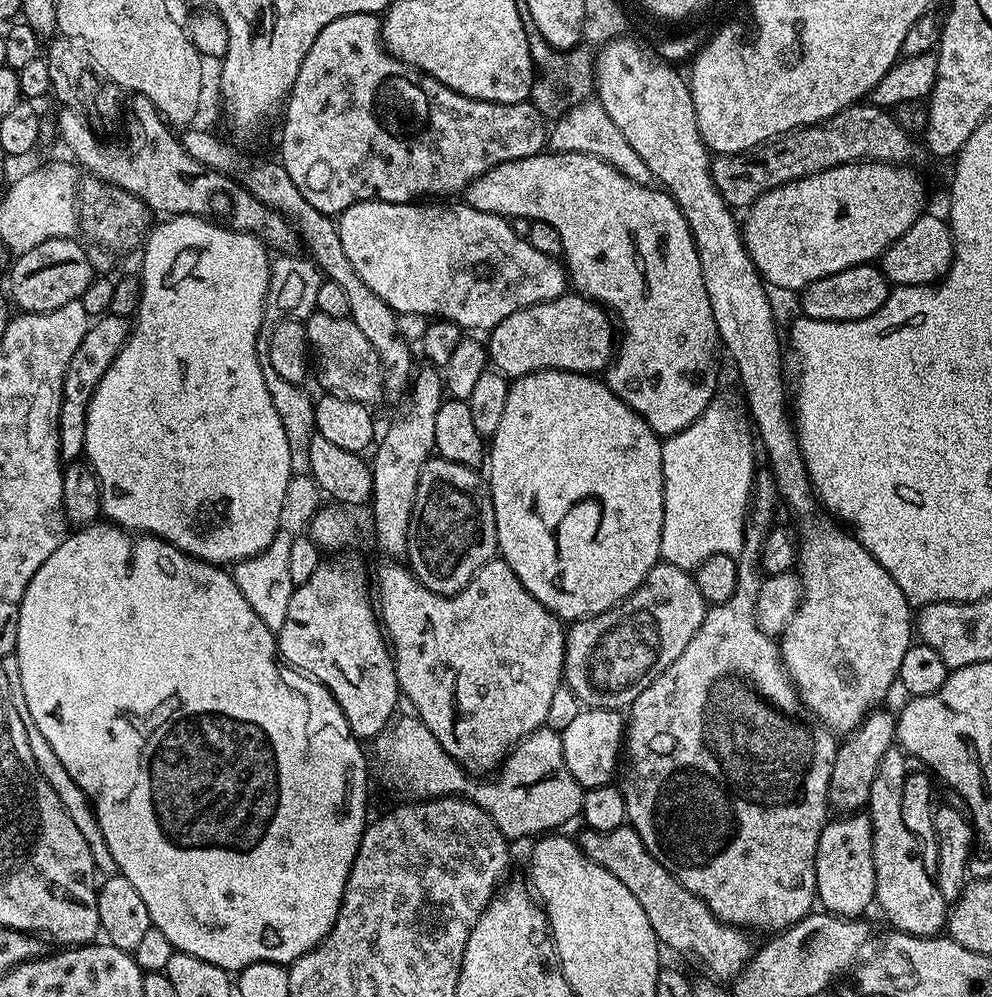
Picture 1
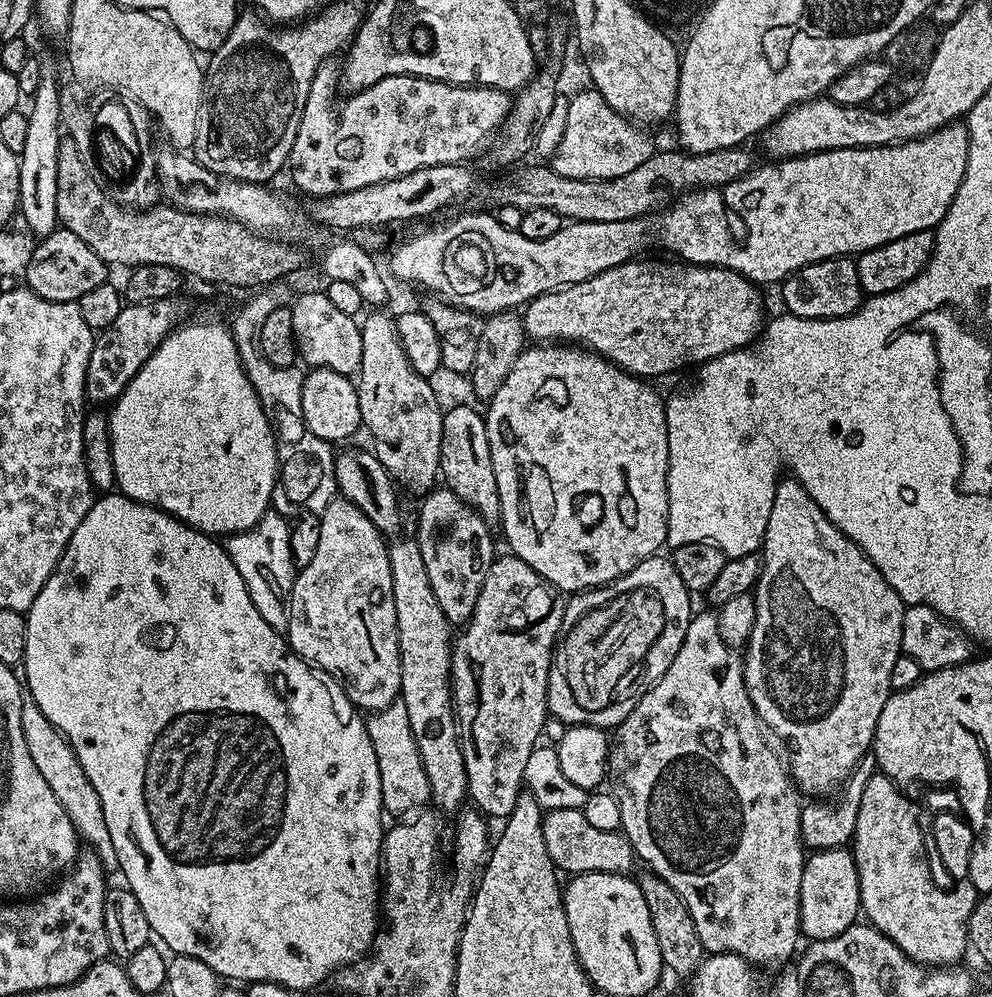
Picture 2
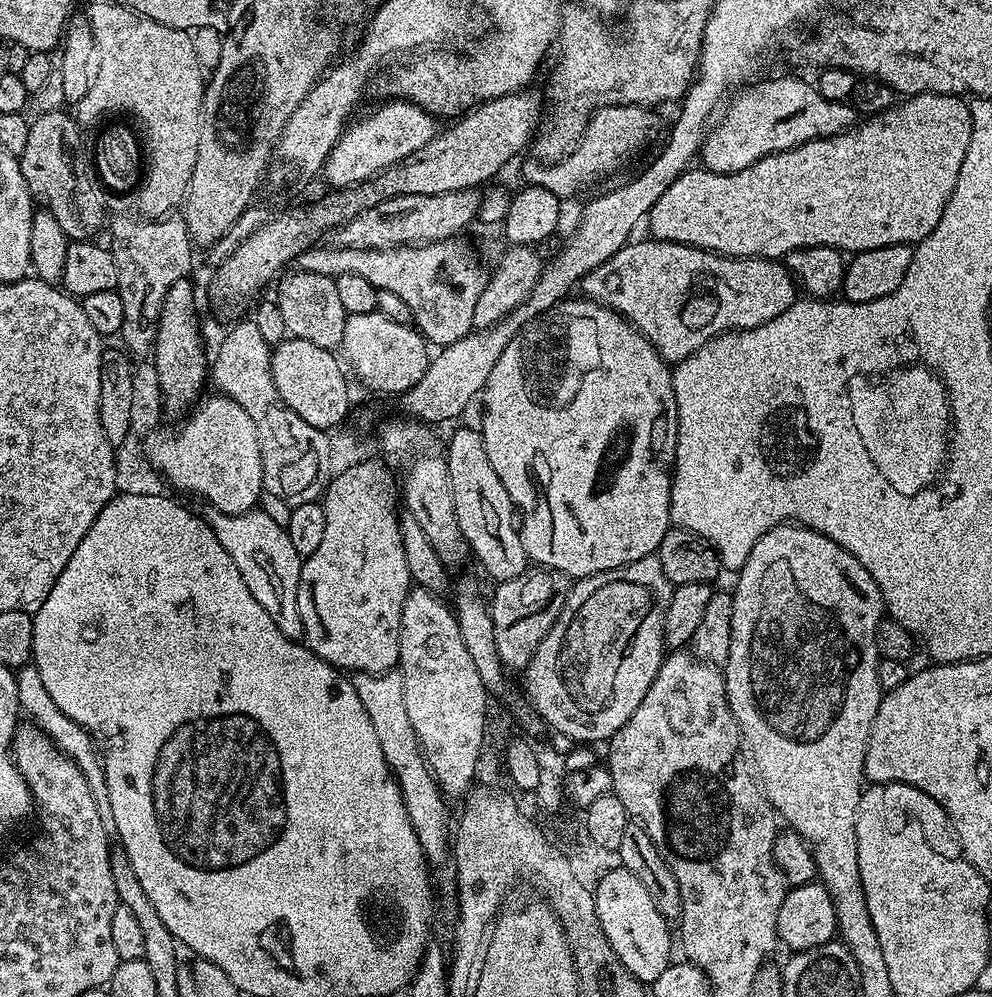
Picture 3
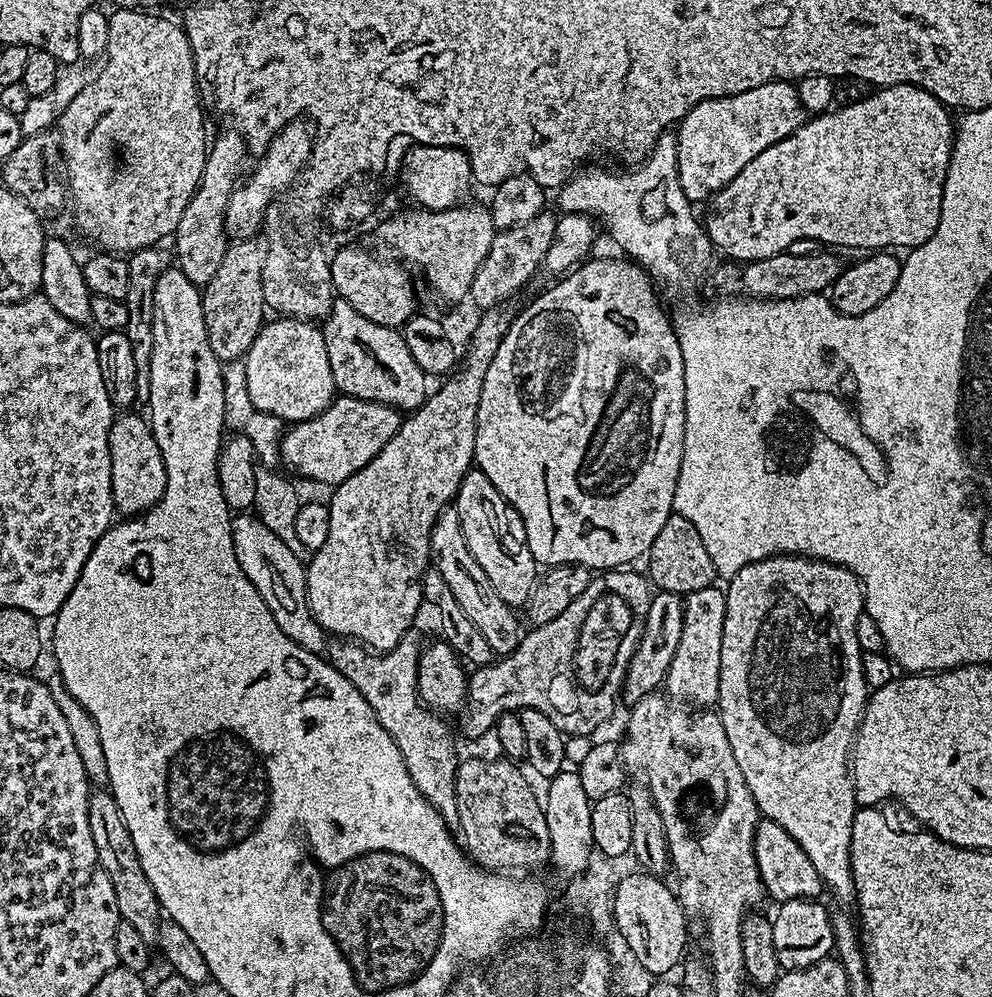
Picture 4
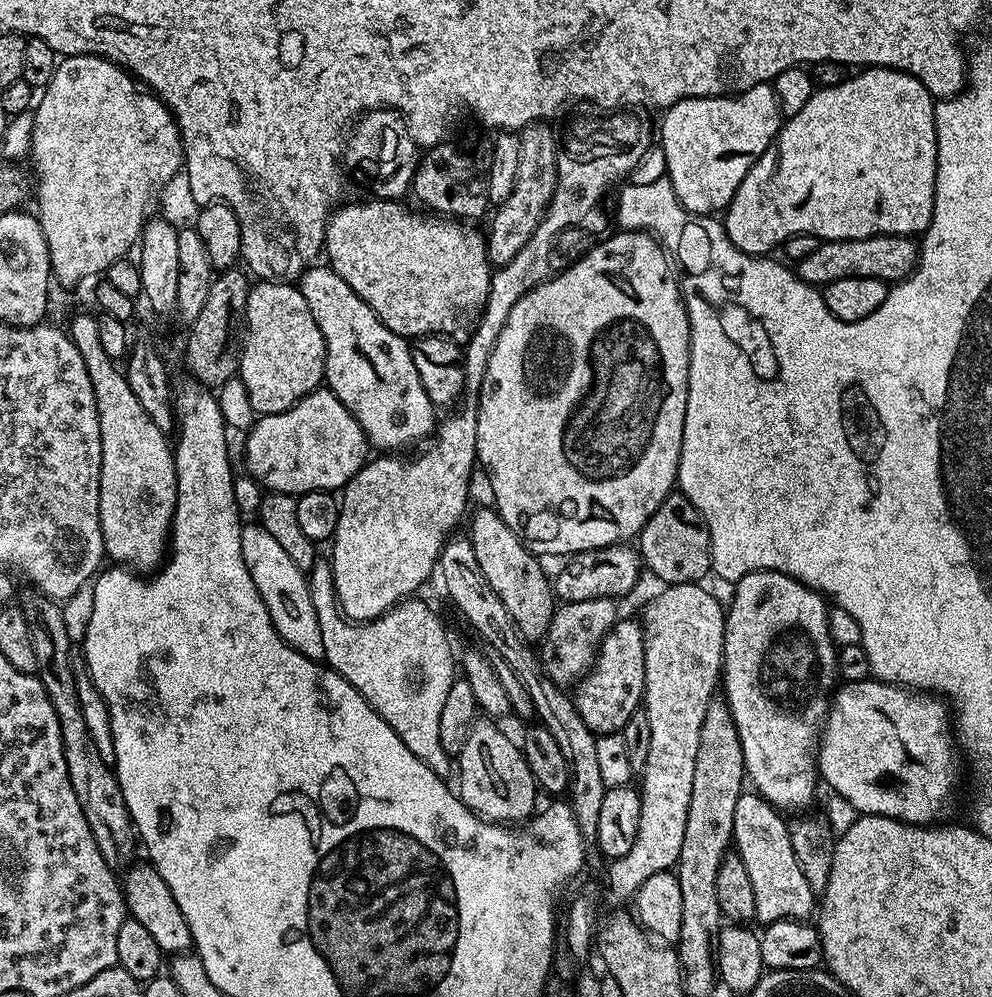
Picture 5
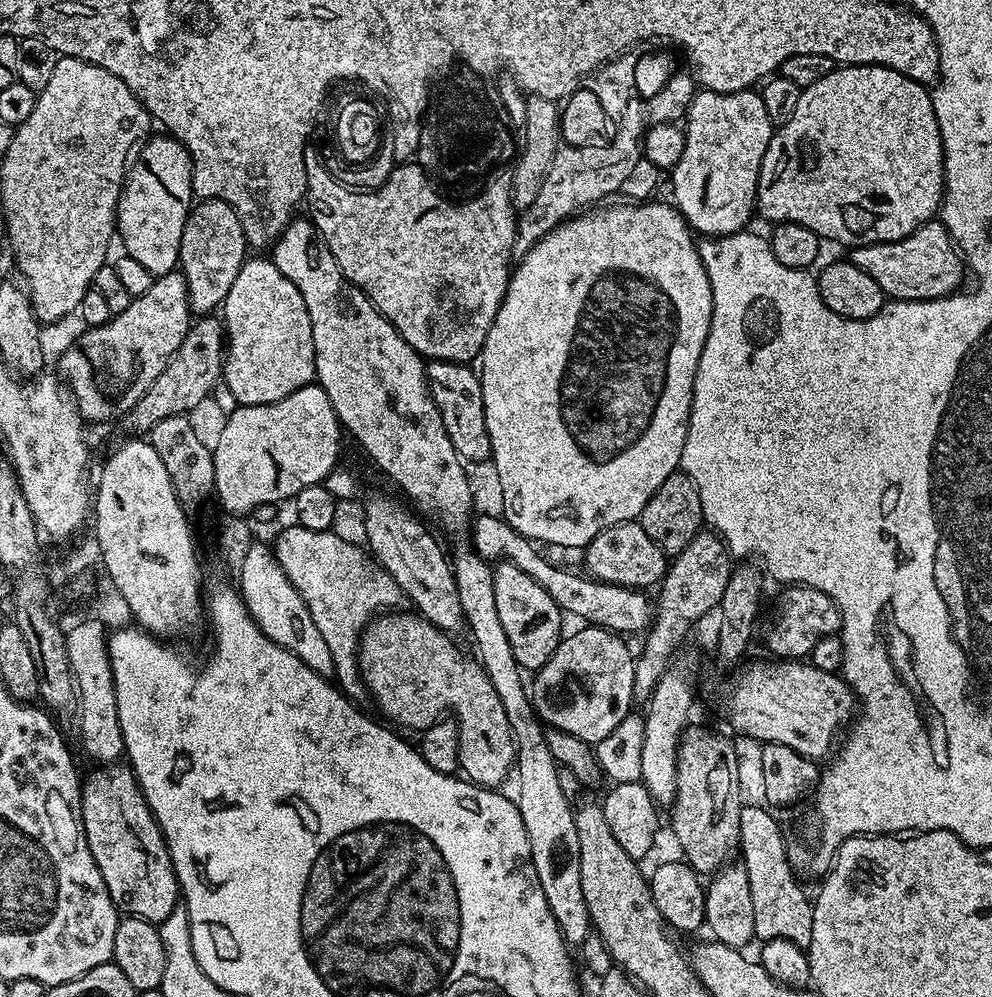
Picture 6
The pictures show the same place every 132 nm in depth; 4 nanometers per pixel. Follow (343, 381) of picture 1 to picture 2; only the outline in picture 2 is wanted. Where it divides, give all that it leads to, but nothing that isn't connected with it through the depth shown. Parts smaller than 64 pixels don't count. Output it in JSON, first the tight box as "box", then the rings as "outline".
{"box":[290,290,362,377],"outline":[[[324,290],[304,292],[295,300],[296,297],[291,301],[290,307],[299,359],[305,360],[309,369],[329,368],[343,376],[355,377],[362,362],[362,334],[357,317],[337,310]]]}

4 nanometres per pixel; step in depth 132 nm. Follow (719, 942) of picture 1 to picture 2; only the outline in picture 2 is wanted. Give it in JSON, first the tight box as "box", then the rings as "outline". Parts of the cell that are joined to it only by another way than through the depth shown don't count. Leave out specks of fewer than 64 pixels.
{"box":[542,808,637,876],"outline":[[[557,808],[543,813],[542,838],[546,838],[546,854],[561,873],[613,872],[619,876],[631,873],[632,863],[637,863],[636,851],[624,837],[623,831],[597,830],[591,822],[586,822],[579,808]]]}

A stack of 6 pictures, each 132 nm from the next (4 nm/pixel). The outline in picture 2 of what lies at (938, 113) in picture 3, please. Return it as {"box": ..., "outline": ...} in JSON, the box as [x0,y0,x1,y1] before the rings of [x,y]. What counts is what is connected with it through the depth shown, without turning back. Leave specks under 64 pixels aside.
{"box":[392,122,969,314],"outline":[[[957,122],[942,126],[917,140],[907,140],[901,144],[887,144],[877,148],[839,148],[829,152],[809,152],[806,156],[780,158],[775,162],[768,162],[772,164],[762,165],[761,168],[759,165],[751,172],[747,172],[742,178],[738,178],[729,184],[724,184],[720,188],[706,188],[689,192],[681,196],[679,200],[669,204],[666,210],[657,211],[651,219],[648,216],[638,216],[634,220],[623,220],[622,222],[586,222],[585,220],[577,220],[565,223],[558,230],[558,234],[550,234],[550,238],[542,238],[541,240],[526,238],[520,231],[506,230],[506,226],[502,226],[495,215],[487,216],[484,212],[472,212],[469,216],[460,216],[457,220],[452,220],[449,224],[442,225],[441,228],[428,228],[425,232],[420,232],[417,236],[412,236],[409,240],[402,241],[392,252],[392,272],[398,279],[405,280],[408,284],[421,284],[428,291],[428,294],[443,300],[445,304],[452,304],[455,308],[467,308],[470,312],[495,314],[519,309],[536,296],[541,296],[547,292],[555,292],[557,288],[562,288],[566,284],[586,282],[590,278],[594,278],[594,274],[602,274],[602,270],[628,263],[635,255],[634,248],[636,244],[642,243],[649,236],[650,239],[657,240],[662,247],[670,248],[674,255],[681,256],[684,259],[681,261],[687,262],[689,265],[729,268],[732,272],[741,272],[747,280],[752,281],[757,286],[765,286],[764,284],[776,286],[785,280],[791,272],[807,264],[813,264],[819,260],[834,258],[835,256],[851,257],[853,254],[870,250],[874,246],[894,242],[906,234],[927,232],[939,228],[942,218],[946,218],[946,210],[950,210],[950,206],[954,202],[954,194],[958,194],[958,186],[962,186],[962,178],[966,174],[969,150],[968,125],[964,122]]]}

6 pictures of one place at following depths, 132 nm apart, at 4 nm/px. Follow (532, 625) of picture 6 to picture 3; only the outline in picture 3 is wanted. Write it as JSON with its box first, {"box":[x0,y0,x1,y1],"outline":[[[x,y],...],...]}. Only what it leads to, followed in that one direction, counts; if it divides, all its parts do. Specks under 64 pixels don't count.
{"box":[446,428,529,581],"outline":[[[472,428],[458,429],[446,440],[446,455],[450,490],[454,494],[454,514],[467,551],[476,555],[477,562],[484,567],[486,575],[493,576],[493,581],[516,578],[529,567],[528,552],[520,536],[517,509],[510,494],[506,494],[506,486],[502,486],[502,478],[498,478],[494,466],[490,466],[483,435],[477,429],[476,432]]]}

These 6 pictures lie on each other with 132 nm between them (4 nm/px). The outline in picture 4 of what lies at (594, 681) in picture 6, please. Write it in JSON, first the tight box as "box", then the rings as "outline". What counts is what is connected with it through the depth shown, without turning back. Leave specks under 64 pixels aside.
{"box":[622,591,684,705],"outline":[[[657,591],[650,602],[650,610],[646,614],[644,629],[636,647],[636,653],[630,658],[628,669],[624,675],[622,700],[625,705],[636,704],[644,696],[657,691],[663,685],[670,662],[674,658],[674,650],[678,650],[678,638],[682,638],[682,622],[684,621],[684,602],[672,592]]]}

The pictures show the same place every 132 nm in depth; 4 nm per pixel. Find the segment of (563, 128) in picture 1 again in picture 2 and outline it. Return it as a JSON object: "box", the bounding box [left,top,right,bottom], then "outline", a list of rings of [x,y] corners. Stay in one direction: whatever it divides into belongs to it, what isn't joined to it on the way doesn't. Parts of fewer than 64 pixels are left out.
{"box":[550,88,654,180],"outline":[[[589,88],[570,97],[562,140],[550,160],[558,174],[575,180],[609,180],[630,174],[652,156],[654,145],[633,121],[618,114],[600,91]]]}

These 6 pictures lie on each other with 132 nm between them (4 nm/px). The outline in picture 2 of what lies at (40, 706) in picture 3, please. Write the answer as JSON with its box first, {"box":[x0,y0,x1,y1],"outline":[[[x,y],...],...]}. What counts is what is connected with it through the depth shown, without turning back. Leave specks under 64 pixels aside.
{"box":[22,695,120,874],"outline":[[[25,695],[22,702],[22,734],[26,738],[26,750],[30,750],[30,759],[38,766],[38,774],[46,778],[46,786],[54,790],[54,798],[62,802],[70,822],[76,827],[79,839],[84,840],[89,849],[95,852],[102,862],[105,873],[116,874],[120,871],[118,853],[114,851],[114,841],[110,839],[110,830],[106,830],[106,814],[102,814],[102,802],[98,802],[98,790],[90,786],[90,778],[86,778],[86,770],[78,762],[74,750],[66,737],[54,727],[38,710],[34,698]]]}

